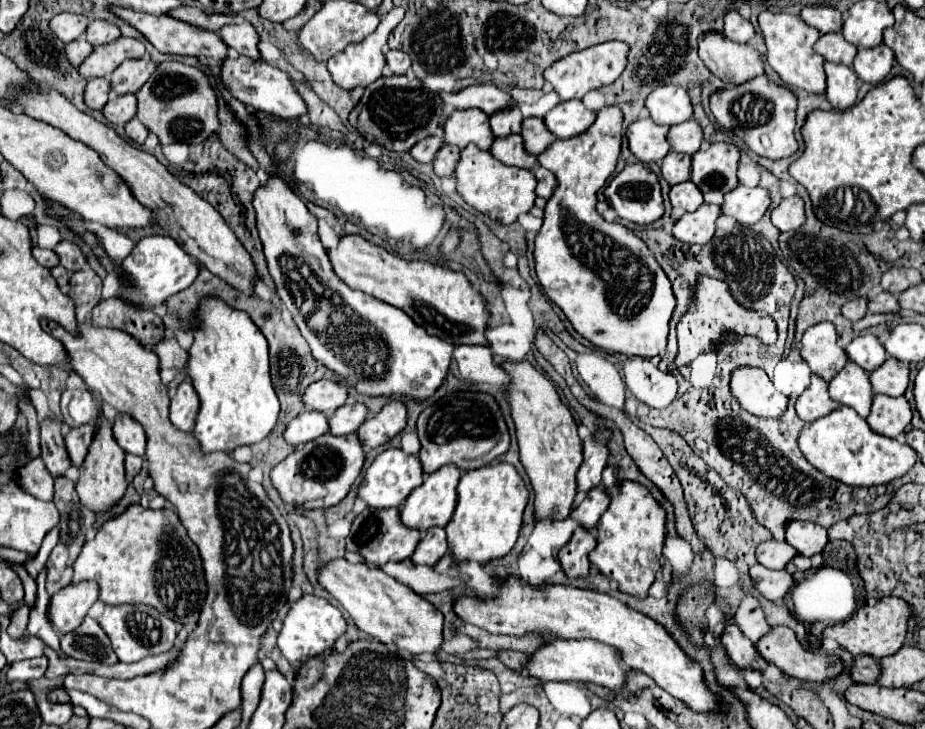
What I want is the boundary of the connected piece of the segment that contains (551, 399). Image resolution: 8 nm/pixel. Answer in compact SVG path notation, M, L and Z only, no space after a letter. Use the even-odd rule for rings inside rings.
M506 362L502 368L512 376L512 384L508 386L508 400L510 400L510 408L512 408L512 418L516 422L520 462L524 464L526 474L532 482L534 492L536 492L534 518L536 518L536 522L540 522L540 520L564 520L570 516L574 498L578 494L576 470L582 464L582 440L576 432L576 422L574 422L570 410L560 402L560 396L556 394L554 384L542 372L538 372L532 364L528 364L528 362Z

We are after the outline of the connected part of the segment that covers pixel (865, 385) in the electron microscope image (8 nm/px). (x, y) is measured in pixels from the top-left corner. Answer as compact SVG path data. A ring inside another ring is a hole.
M848 362L830 382L830 396L832 400L852 406L862 418L870 414L872 406L872 386L870 386L870 376L866 370L862 370L858 364Z

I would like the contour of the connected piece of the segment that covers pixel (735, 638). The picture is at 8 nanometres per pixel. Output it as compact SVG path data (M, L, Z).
M728 624L722 636L722 644L724 648L728 648L728 656L738 668L752 668L760 672L766 670L768 664L760 654L756 654L754 642L750 642L734 624Z

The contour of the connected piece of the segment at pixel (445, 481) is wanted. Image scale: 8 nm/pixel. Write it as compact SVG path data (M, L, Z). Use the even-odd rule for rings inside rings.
M448 464L440 468L440 472L428 474L422 486L418 486L404 502L402 522L416 530L446 526L456 510L458 480L460 470L456 464Z

